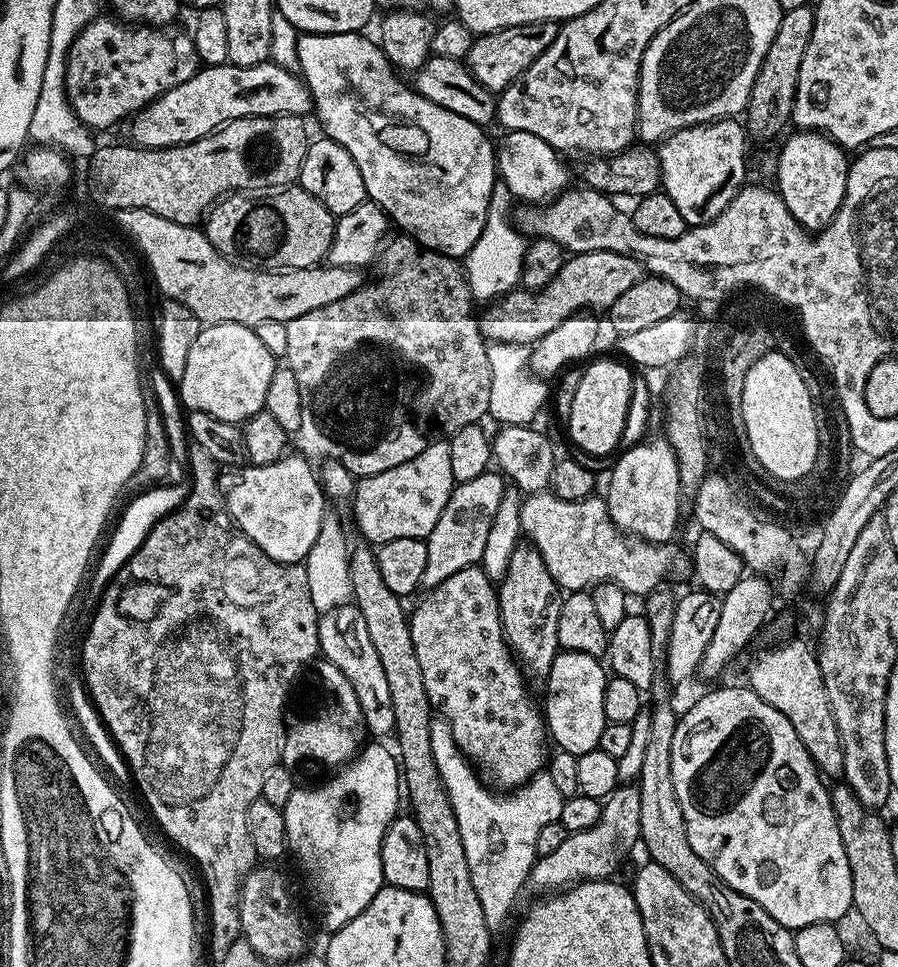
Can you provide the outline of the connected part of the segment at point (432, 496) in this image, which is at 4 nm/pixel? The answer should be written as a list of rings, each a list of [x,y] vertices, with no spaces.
[[[436,440],[425,443],[422,454],[411,462],[402,462],[394,470],[385,470],[383,474],[362,476],[356,481],[356,490],[352,494],[350,507],[356,515],[356,524],[365,536],[367,543],[379,546],[394,542],[394,538],[425,539],[438,526],[442,510],[454,487],[454,474],[450,470],[450,450],[448,440]]]

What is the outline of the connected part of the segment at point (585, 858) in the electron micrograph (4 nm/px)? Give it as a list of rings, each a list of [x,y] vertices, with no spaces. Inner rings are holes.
[[[621,786],[603,801],[600,821],[581,832],[563,837],[565,840],[549,856],[541,855],[528,875],[527,883],[536,894],[570,888],[582,880],[607,880],[615,877],[632,847],[640,844],[640,790],[636,786]]]

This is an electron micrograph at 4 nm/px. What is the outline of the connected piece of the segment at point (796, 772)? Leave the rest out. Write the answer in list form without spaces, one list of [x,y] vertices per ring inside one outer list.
[[[751,687],[744,688],[716,688],[708,692],[688,713],[681,715],[676,721],[674,742],[672,743],[672,781],[674,794],[678,794],[678,802],[682,806],[682,814],[686,822],[686,834],[690,846],[694,846],[694,854],[705,860],[712,867],[713,872],[729,884],[735,892],[758,902],[770,914],[770,918],[777,920],[781,926],[795,930],[802,926],[810,926],[814,922],[840,922],[847,912],[853,911],[852,879],[850,878],[850,862],[846,862],[846,850],[842,850],[842,838],[838,834],[838,822],[832,809],[832,797],[829,785],[824,785],[822,773],[810,758],[806,746],[802,746],[802,738],[794,734],[794,726],[774,706],[762,702],[758,694]]]

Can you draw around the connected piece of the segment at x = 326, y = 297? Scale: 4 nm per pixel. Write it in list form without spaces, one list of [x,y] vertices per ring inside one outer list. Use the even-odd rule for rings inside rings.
[[[126,209],[117,211],[114,218],[136,239],[139,255],[146,262],[151,279],[156,279],[160,287],[161,297],[177,300],[193,312],[205,325],[222,322],[238,322],[255,326],[267,320],[283,320],[285,322],[298,318],[302,314],[310,314],[310,310],[318,310],[318,306],[330,306],[330,302],[338,302],[338,298],[346,298],[362,283],[362,272],[358,268],[334,268],[317,266],[315,268],[285,268],[283,270],[261,270],[256,266],[245,266],[233,262],[222,255],[199,227],[190,224],[170,222],[170,218],[158,218],[144,209]]]

